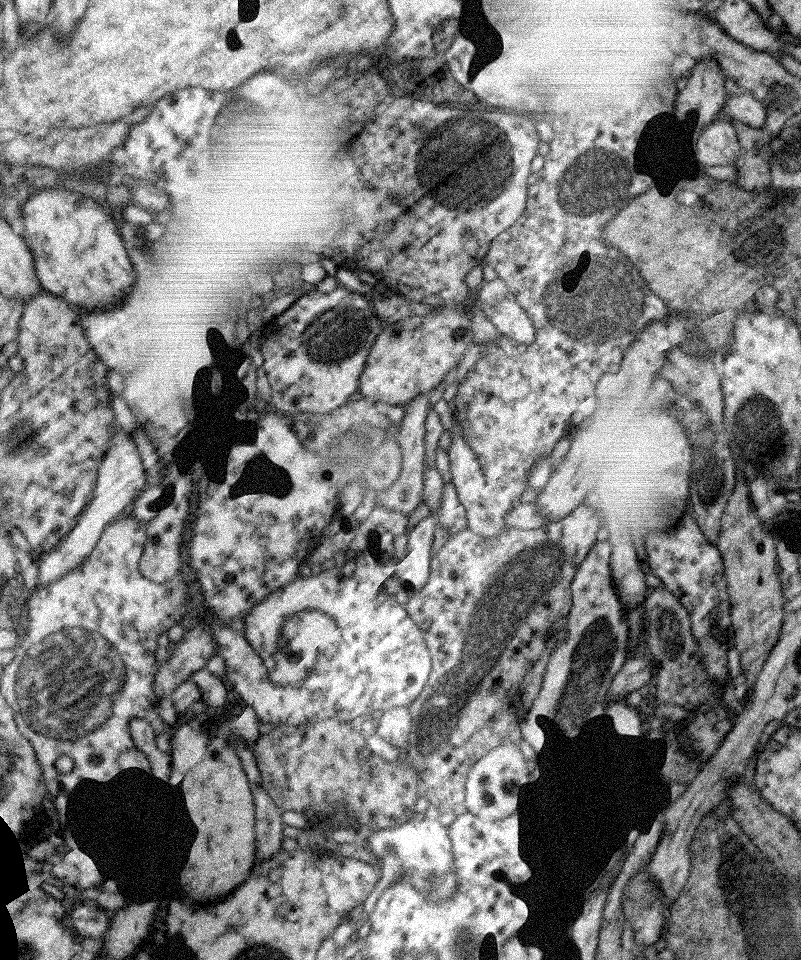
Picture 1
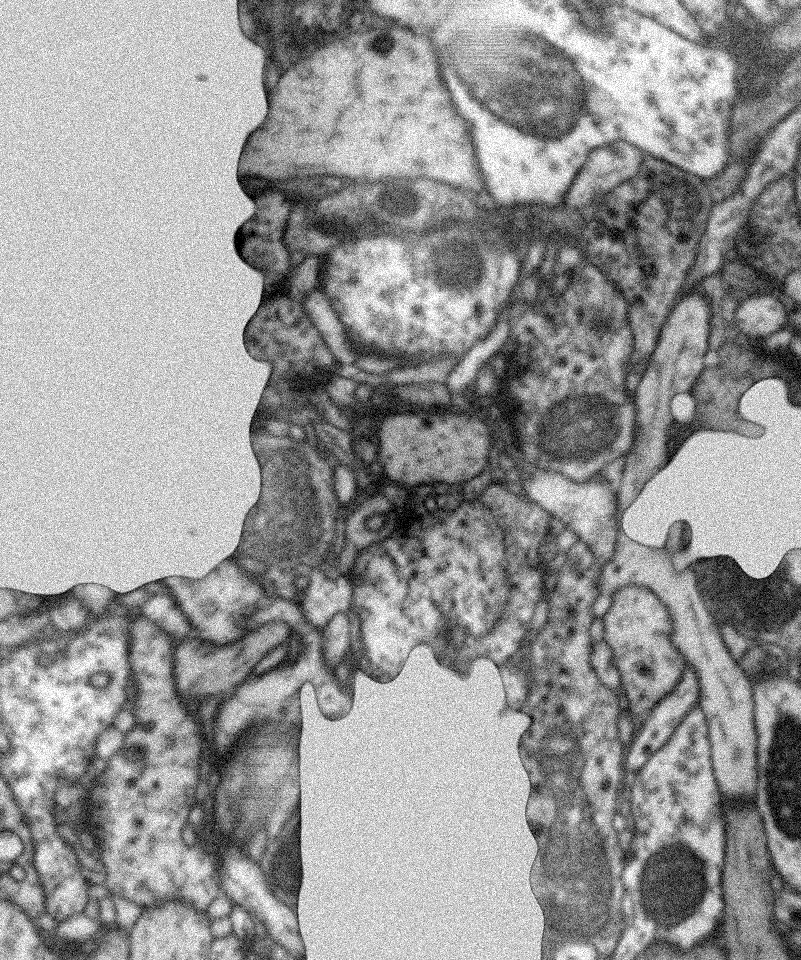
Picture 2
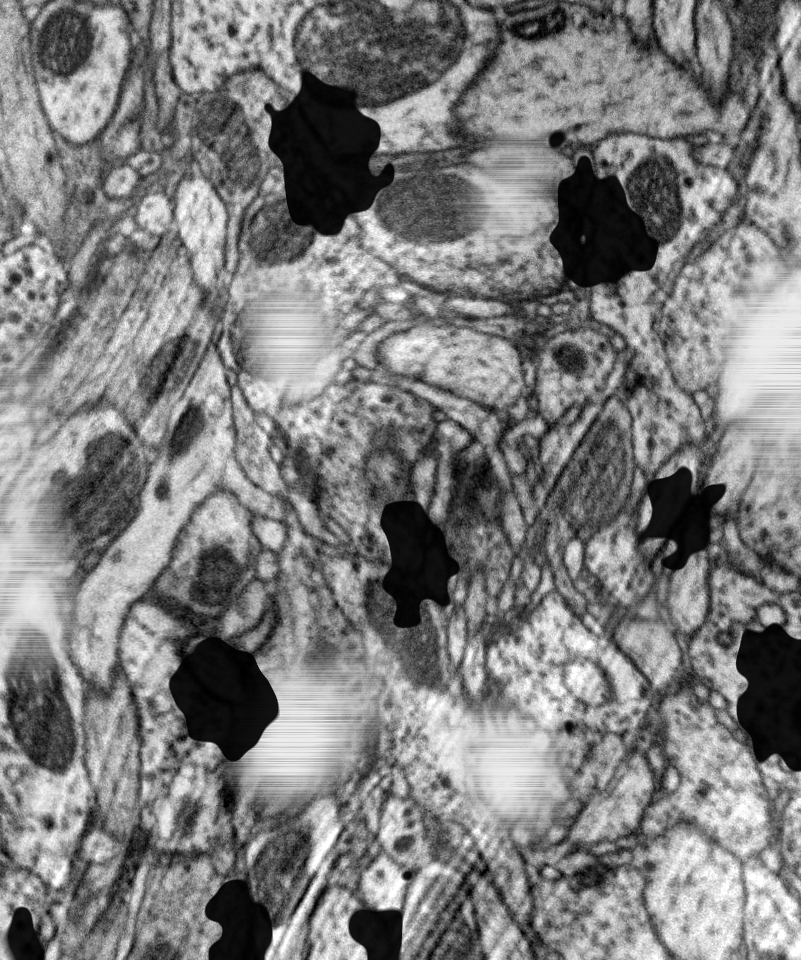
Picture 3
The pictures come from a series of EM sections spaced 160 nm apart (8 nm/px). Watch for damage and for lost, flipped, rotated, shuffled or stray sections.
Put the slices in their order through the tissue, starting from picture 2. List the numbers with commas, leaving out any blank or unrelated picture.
2, 3, 1

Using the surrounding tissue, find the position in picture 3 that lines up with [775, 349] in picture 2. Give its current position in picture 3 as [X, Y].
[133, 259]

